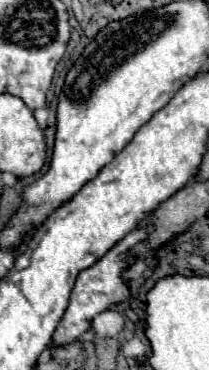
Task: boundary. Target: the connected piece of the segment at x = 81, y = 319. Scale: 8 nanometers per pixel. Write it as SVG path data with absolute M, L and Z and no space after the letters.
M143 226L143 228L137 228L137 230L131 230L119 244L115 244L99 262L95 262L91 268L79 272L77 276L77 282L73 286L73 292L71 292L71 300L69 300L69 306L53 334L53 344L51 344L51 350L57 350L59 346L69 346L73 342L77 342L81 338L83 332L87 332L87 328L91 326L91 320L93 316L97 316L99 312L107 310L109 306L113 304L119 304L123 300L129 298L129 288L125 286L121 274L127 266L131 266L135 262L135 258L129 258L129 260L121 260L119 254L121 252L127 252L135 242L143 240L145 234L151 230L151 226Z

